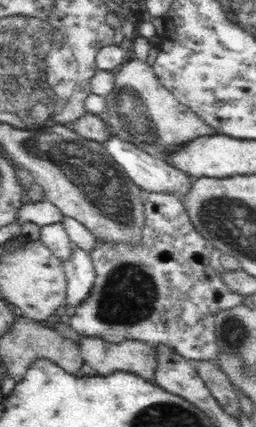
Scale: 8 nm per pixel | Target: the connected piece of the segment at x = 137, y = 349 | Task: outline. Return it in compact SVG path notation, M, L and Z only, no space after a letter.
M79 334L81 358L99 375L116 370L129 371L154 380L156 353L153 345L140 340L108 341L99 336Z

